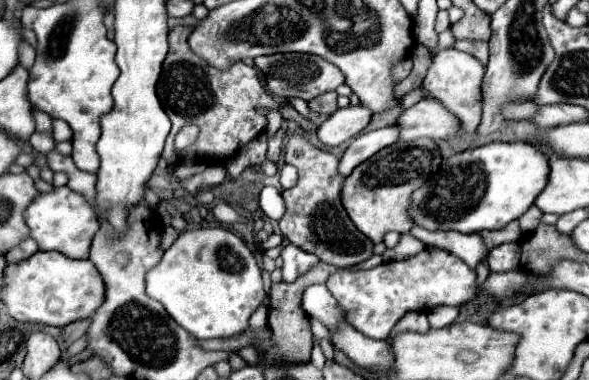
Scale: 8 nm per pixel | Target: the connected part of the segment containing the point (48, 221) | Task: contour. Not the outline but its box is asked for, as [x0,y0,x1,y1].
[25,185,99,259]

